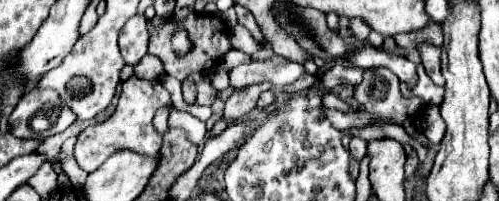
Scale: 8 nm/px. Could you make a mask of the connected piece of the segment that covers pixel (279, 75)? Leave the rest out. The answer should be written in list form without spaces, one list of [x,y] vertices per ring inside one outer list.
[[[273,55],[267,61],[251,61],[247,65],[231,69],[229,79],[235,89],[243,89],[261,81],[269,81],[273,89],[283,89],[285,85],[295,83],[303,73],[305,67],[301,63],[289,61],[281,55]]]

